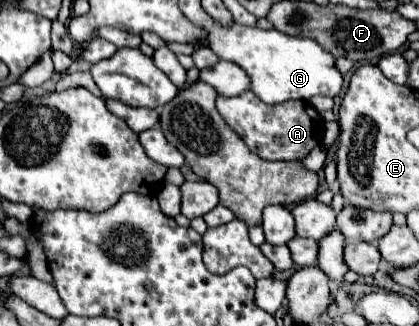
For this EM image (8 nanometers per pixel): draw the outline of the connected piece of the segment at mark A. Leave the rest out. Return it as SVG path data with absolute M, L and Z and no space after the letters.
M253 93L237 97L217 97L217 109L225 123L247 143L247 147L267 161L299 161L321 145L325 121L319 111L305 101L287 101L285 105L265 105Z

